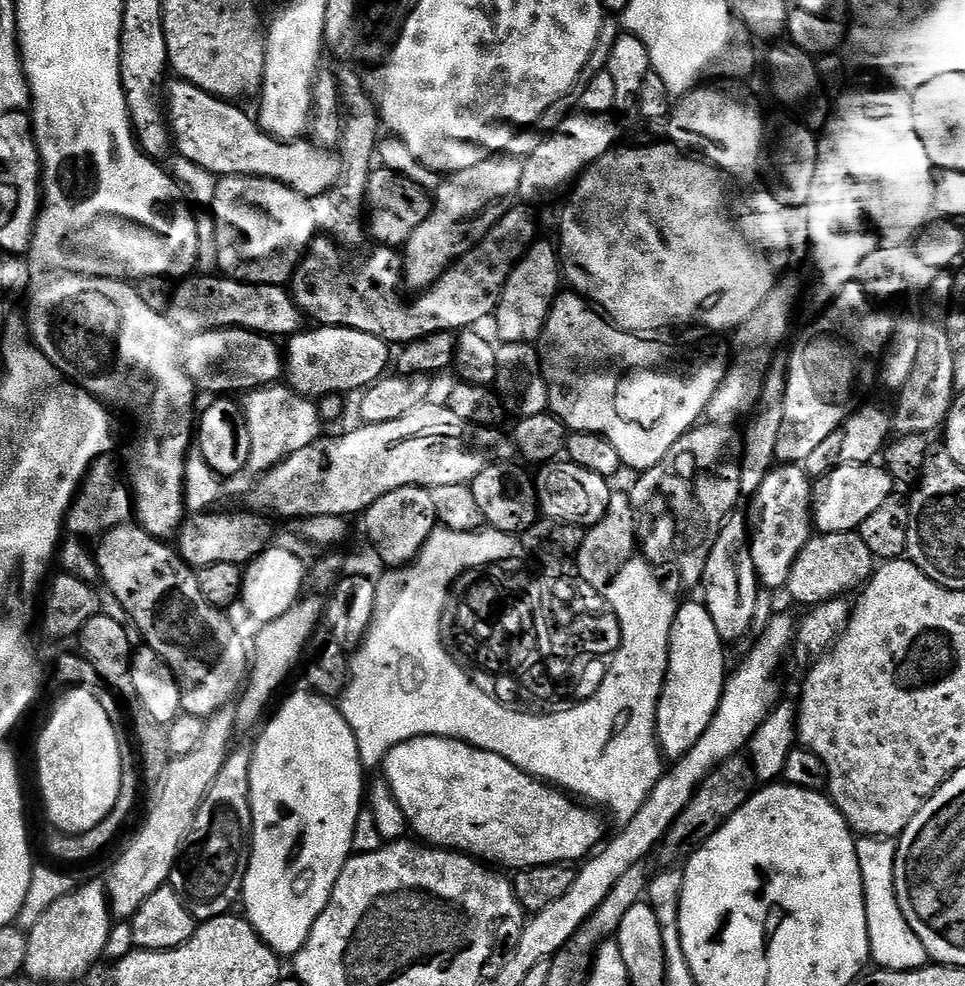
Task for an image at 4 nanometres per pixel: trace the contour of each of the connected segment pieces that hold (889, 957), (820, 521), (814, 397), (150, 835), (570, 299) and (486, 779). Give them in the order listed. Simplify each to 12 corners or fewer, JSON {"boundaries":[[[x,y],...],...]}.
{"boundaries":[[[856,843],[871,961],[924,968],[930,957],[896,892],[896,845]],[[876,462],[833,468],[812,489],[820,532],[857,531],[894,494]],[[847,284],[786,360],[779,463],[865,403],[894,316]],[[231,707],[207,717],[194,754],[169,760],[148,817],[106,879],[131,921],[169,883],[237,735]],[[572,290],[544,327],[548,408],[659,469],[728,373],[720,348],[616,327]],[[394,744],[428,846],[501,869],[583,861],[591,807],[483,746]]]}

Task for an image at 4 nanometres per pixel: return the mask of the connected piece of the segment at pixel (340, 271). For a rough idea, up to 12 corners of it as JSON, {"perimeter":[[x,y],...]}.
{"perimeter":[[514,206],[404,301],[404,258],[317,235],[290,281],[305,317],[389,346],[495,313],[537,239]]}

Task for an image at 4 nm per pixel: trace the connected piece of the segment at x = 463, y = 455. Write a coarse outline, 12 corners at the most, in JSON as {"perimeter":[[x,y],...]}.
{"perimeter":[[429,402],[321,435],[247,493],[273,517],[363,514],[471,485],[516,445]]}

